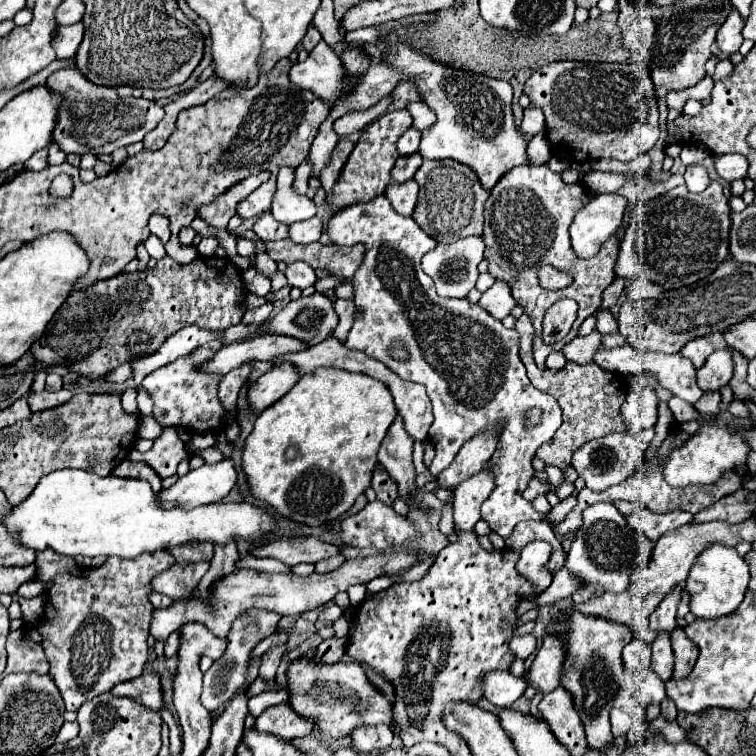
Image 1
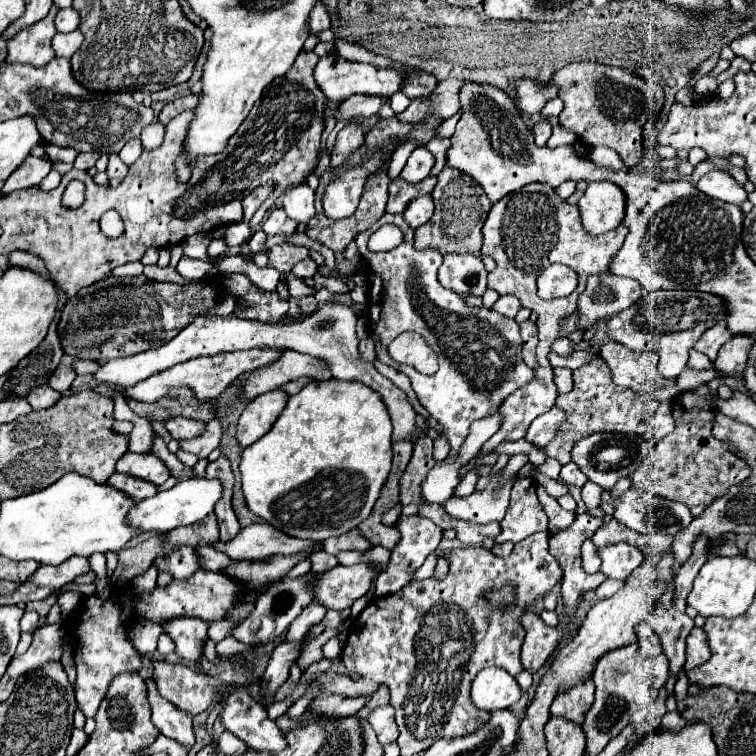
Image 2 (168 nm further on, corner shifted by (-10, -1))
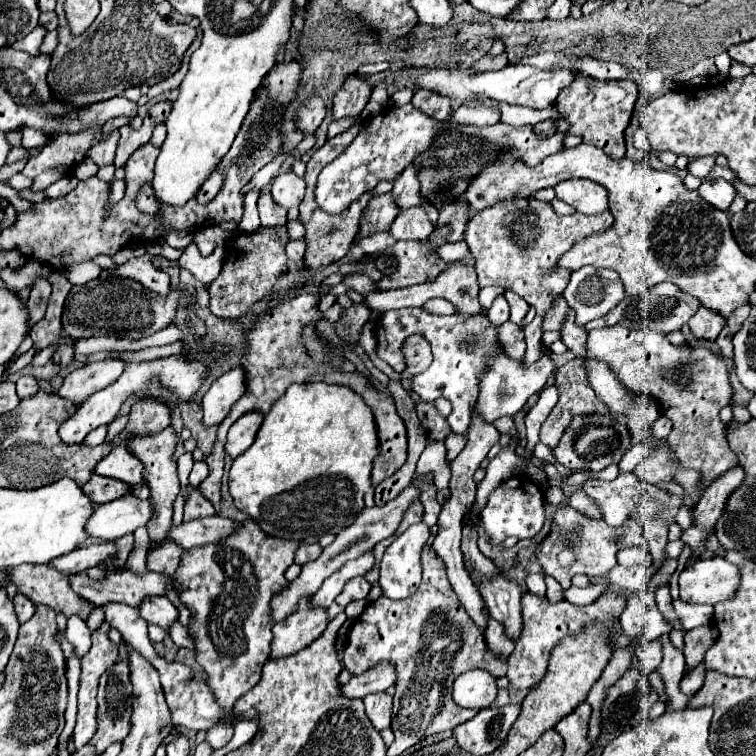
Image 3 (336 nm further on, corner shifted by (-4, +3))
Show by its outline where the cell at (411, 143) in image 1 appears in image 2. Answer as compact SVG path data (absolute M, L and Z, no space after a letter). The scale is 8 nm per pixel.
M422 145L422 147L416 147L410 157L408 157L408 163L406 167L402 169L402 179L406 179L408 183L418 183L422 179L426 179L430 175L430 169L434 165L434 155Z

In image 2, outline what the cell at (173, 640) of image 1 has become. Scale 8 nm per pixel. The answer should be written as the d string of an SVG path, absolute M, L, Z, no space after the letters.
M152 677L146 679L146 693L148 693L148 703L152 707L152 723L166 737L176 739L190 749L194 745L192 717L188 717L186 711L176 711L174 703L166 703L166 699L162 699L162 695L158 695L158 687Z

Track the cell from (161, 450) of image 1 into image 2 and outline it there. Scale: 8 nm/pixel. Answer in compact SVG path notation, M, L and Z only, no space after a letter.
M126 453L116 463L116 471L152 481L156 485L162 485L170 477L170 469L166 467L166 463L160 457L148 453Z

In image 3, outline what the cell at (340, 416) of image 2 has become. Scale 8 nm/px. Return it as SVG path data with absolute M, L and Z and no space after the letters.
M302 383L288 387L266 417L262 413L242 415L228 431L226 453L234 459L230 467L230 495L234 505L250 515L266 535L302 541L324 533L336 535L360 515L364 493L372 487L370 471L378 453L378 435L374 415L358 393L342 385Z

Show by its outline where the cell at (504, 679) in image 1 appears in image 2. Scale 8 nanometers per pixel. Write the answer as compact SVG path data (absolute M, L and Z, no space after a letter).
M500 667L482 669L472 681L472 703L478 709L510 709L520 699L520 693L522 689L516 679Z

